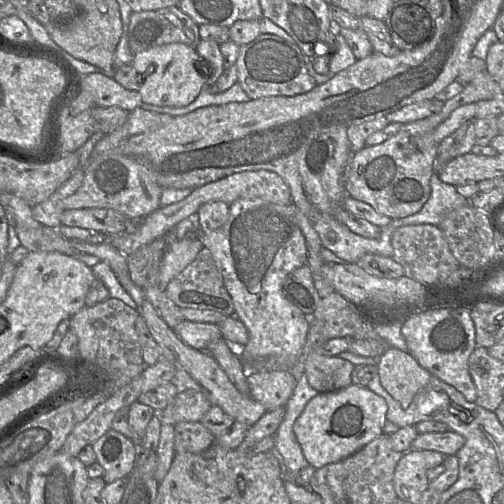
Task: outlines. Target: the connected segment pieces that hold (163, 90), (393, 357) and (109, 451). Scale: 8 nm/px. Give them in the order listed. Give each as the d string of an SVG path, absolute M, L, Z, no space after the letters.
M183 43L156 46L134 54L132 66L140 81L143 103L155 106L183 107L192 103L205 88L205 78L196 70L199 57L195 48Z
M390 347L377 362L381 386L407 409L414 396L431 379L431 374L422 368L409 352Z
M109 429L92 444L97 462L104 469L103 479L110 484L127 478L134 469L138 446L122 433Z

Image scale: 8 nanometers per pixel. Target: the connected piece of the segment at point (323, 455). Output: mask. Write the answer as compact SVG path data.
M351 384L343 389L318 393L293 424L293 433L308 463L315 469L341 461L383 433L386 401L367 387Z

